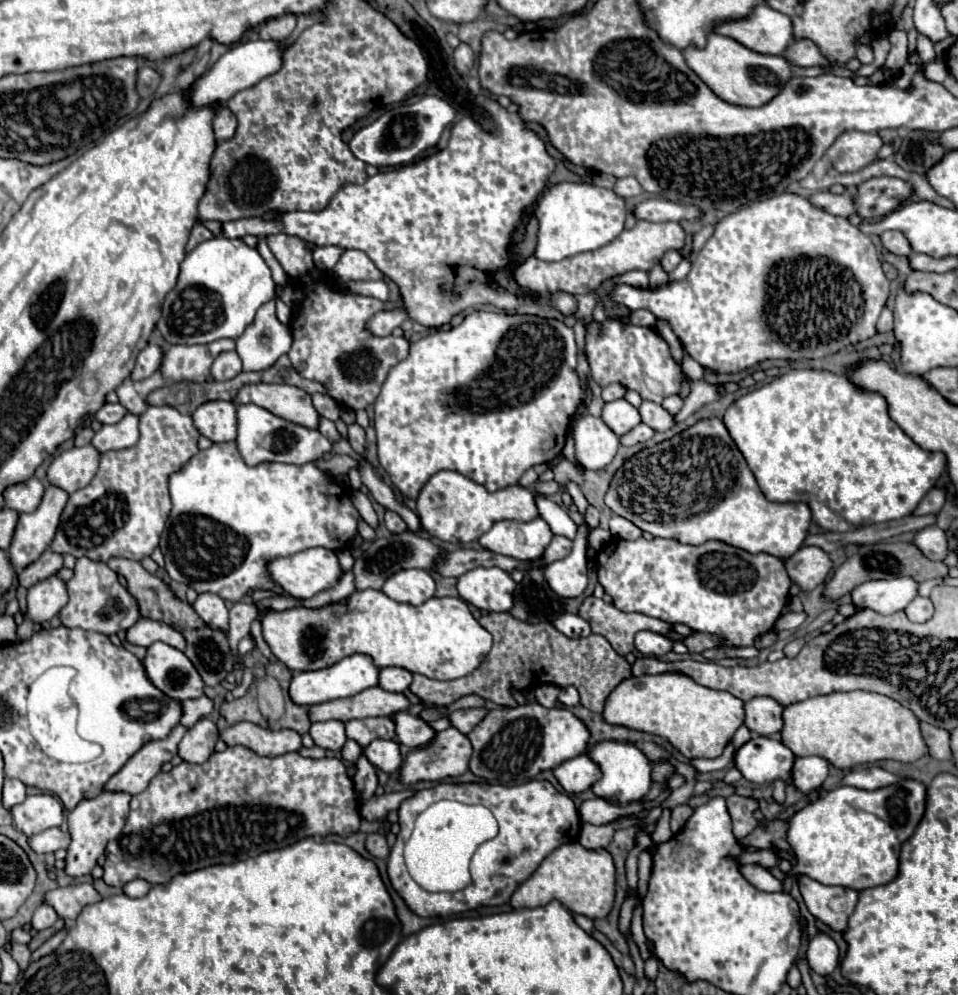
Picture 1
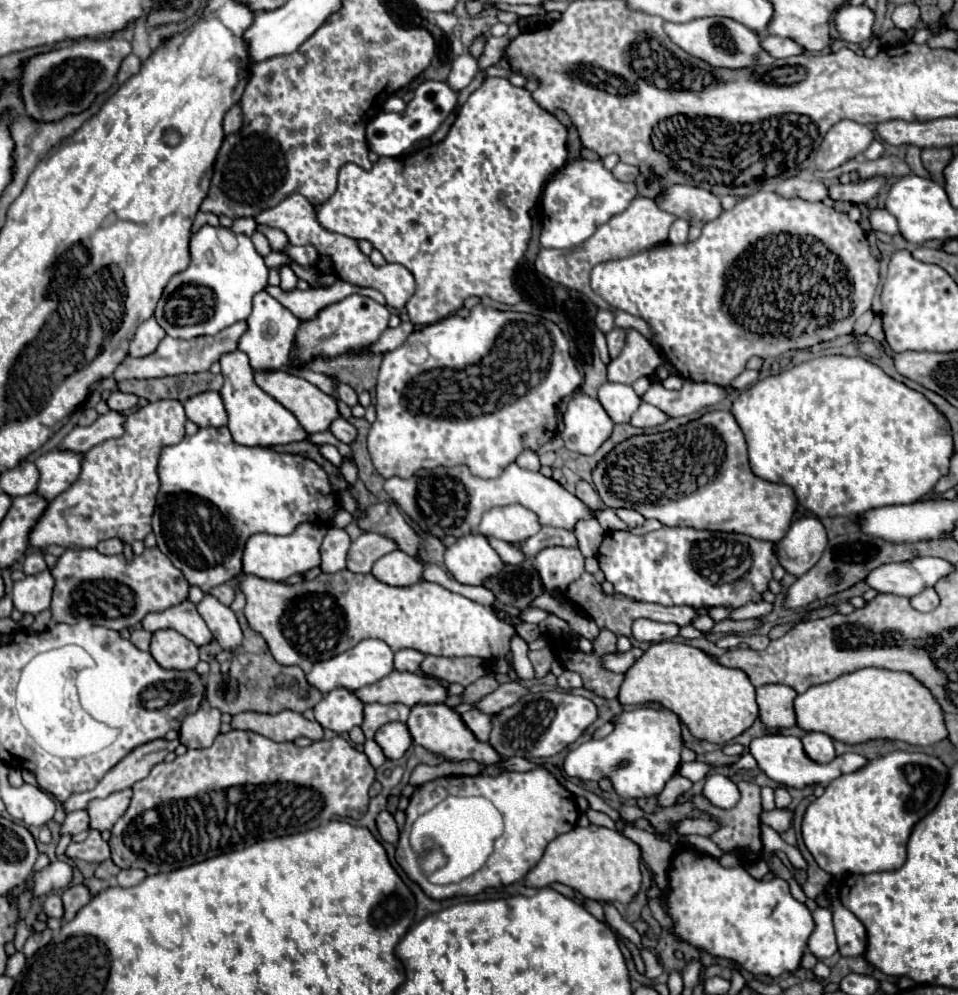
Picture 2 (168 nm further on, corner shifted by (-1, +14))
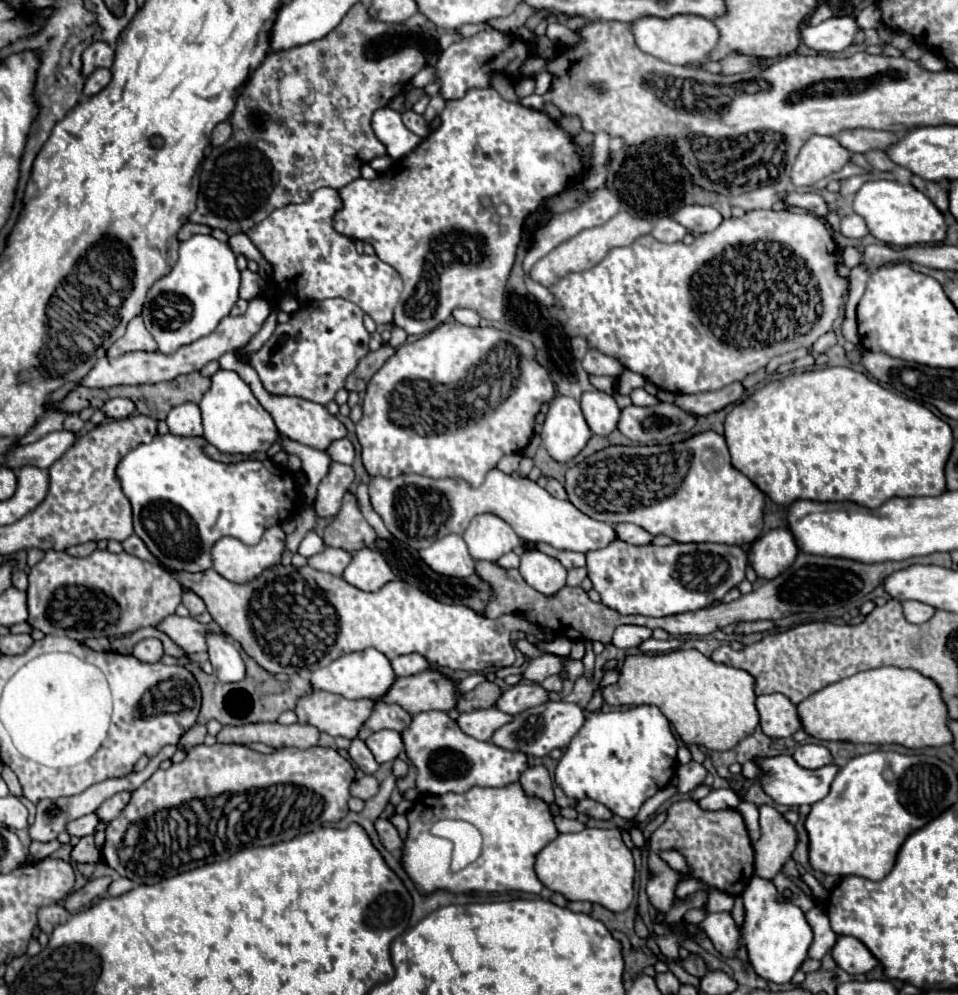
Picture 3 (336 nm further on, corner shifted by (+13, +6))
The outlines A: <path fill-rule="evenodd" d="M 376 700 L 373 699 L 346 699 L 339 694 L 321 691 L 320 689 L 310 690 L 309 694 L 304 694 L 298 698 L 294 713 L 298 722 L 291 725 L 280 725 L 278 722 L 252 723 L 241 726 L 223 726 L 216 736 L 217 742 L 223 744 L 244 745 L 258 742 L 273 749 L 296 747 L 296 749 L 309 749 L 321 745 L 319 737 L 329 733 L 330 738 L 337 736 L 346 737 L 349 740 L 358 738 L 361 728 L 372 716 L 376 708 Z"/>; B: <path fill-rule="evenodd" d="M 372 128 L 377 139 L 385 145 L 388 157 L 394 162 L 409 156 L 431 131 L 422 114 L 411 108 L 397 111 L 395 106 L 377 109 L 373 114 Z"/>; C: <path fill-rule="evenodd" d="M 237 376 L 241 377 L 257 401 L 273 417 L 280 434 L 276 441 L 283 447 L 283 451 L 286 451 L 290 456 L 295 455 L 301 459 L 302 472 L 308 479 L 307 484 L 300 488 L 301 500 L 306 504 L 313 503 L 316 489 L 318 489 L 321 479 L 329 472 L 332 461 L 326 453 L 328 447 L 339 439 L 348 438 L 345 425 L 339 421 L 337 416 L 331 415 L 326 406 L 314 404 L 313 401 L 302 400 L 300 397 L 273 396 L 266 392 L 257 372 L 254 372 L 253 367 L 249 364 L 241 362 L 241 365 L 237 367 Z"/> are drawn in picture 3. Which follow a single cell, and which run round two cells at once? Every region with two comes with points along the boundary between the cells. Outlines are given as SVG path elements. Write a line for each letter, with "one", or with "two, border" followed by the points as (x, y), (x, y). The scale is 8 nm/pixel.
A: two, border (297, 722), (312, 724), (321, 735)
B: two, border (402, 112), (402, 122), (421, 138)
C: two, border (280, 435), (283, 434), (302, 444), (325, 452)

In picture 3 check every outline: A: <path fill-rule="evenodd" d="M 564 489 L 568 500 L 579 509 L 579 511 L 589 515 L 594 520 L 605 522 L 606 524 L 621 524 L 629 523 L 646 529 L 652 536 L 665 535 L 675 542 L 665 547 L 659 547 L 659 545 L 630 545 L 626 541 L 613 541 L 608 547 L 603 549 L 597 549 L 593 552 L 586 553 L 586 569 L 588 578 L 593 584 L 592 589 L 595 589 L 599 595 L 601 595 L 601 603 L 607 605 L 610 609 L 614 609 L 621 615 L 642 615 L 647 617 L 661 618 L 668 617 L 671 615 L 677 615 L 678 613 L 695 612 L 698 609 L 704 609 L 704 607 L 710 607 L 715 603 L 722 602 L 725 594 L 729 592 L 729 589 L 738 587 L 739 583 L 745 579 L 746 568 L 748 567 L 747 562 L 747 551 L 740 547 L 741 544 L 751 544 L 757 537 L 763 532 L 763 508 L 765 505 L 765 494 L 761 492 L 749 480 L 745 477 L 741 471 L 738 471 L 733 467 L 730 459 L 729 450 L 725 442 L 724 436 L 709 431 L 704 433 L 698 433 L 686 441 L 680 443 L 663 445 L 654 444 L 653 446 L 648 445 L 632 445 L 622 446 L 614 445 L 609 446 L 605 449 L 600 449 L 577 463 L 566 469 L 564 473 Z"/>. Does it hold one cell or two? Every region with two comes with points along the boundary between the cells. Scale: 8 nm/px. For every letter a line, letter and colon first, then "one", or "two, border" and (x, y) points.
A: two, border (675, 542), (706, 541), (739, 546)

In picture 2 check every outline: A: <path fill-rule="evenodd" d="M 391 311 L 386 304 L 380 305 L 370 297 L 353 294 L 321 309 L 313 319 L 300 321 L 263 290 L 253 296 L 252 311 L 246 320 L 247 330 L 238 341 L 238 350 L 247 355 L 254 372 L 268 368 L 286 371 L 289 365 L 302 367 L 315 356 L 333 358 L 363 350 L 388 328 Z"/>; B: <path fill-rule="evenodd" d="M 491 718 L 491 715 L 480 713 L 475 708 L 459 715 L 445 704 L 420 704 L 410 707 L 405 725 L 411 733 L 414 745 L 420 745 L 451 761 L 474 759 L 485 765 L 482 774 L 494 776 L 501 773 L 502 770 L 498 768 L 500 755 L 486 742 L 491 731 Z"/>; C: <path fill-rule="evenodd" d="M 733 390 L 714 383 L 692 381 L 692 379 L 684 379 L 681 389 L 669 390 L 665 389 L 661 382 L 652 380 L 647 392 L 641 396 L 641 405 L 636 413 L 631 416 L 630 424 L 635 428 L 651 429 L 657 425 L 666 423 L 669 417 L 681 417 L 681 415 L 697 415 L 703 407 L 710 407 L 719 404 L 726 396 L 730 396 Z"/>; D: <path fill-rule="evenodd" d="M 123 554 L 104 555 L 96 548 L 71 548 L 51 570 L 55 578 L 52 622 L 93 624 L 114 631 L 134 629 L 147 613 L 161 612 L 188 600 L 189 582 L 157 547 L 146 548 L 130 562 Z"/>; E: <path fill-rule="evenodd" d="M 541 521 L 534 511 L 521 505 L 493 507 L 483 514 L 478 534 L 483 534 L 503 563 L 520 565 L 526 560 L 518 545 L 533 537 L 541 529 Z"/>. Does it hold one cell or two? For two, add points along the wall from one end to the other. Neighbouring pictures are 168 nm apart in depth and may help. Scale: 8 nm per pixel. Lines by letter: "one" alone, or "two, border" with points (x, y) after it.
A: two, border (301, 321), (294, 333), (293, 348), (289, 358), (290, 364)
B: two, border (460, 715), (462, 723), (474, 737), (485, 742)
C: two, border (642, 402), (654, 405), (667, 418)
D: one
E: two, border (485, 536), (494, 536), (517, 546)

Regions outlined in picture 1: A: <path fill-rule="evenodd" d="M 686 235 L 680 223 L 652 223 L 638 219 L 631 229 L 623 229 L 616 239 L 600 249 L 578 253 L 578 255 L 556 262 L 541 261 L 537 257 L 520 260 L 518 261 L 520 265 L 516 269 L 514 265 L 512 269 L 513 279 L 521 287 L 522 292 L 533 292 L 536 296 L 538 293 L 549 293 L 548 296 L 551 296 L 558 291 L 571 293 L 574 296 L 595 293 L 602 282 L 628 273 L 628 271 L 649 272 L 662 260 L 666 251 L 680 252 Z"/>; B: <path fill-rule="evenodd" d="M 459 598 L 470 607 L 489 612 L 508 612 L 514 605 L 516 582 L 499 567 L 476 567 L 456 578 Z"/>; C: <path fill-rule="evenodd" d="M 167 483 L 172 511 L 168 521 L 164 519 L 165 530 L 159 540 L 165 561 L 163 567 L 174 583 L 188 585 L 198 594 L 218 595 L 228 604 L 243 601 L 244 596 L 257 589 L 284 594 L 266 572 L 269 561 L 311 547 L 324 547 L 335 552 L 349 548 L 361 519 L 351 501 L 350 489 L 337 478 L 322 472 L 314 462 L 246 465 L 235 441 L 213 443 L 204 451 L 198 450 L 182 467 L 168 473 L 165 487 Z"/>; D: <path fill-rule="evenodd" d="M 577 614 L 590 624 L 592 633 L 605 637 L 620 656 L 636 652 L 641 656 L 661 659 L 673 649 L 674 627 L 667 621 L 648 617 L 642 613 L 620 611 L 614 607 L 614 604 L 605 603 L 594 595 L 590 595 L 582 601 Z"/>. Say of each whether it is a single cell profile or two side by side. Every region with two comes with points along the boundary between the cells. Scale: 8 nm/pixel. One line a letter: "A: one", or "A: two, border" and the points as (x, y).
A: one
B: one
C: one
D: two, border (671, 635), (659, 634), (645, 629), (640, 630), (634, 636), (634, 649), (636, 651)

